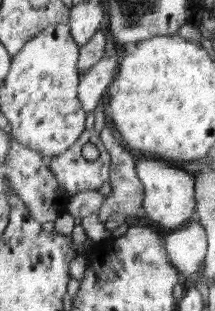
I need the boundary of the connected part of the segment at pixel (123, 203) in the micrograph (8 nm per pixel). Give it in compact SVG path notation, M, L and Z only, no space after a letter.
M110 123L103 127L100 134L104 147L112 157L112 190L106 195L107 200L100 213L97 213L100 223L106 224L109 217L116 212L124 212L128 217L143 213L145 187L137 174L137 161L132 157L133 152L122 145Z

